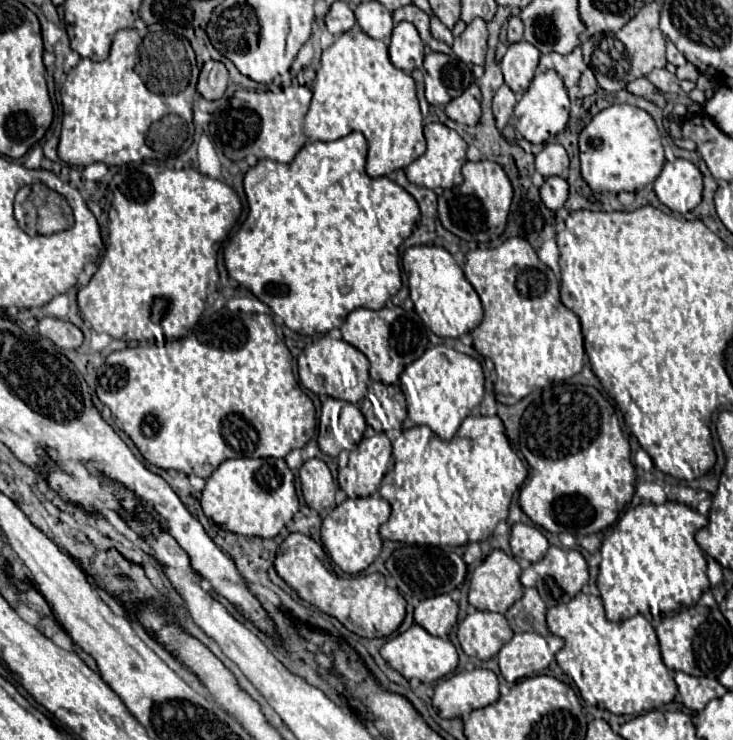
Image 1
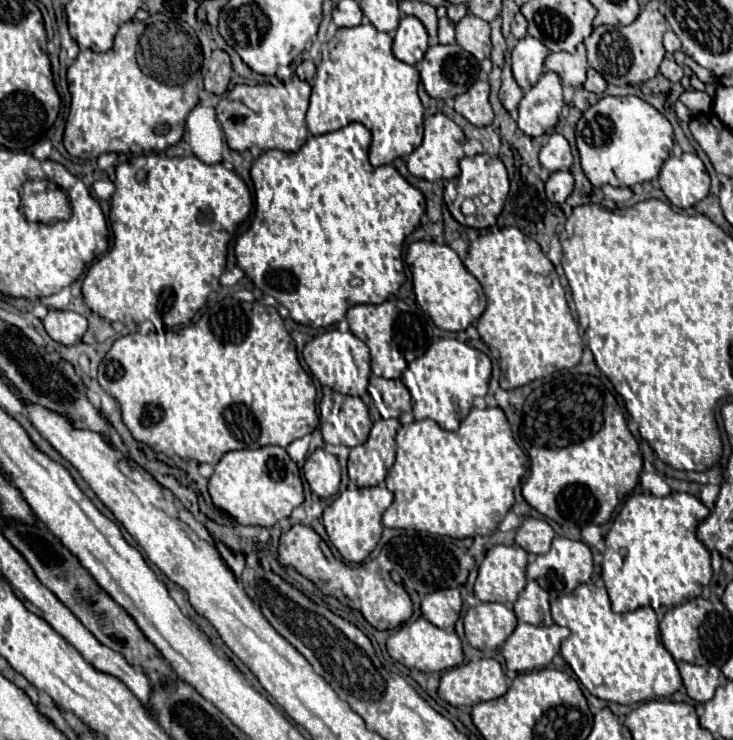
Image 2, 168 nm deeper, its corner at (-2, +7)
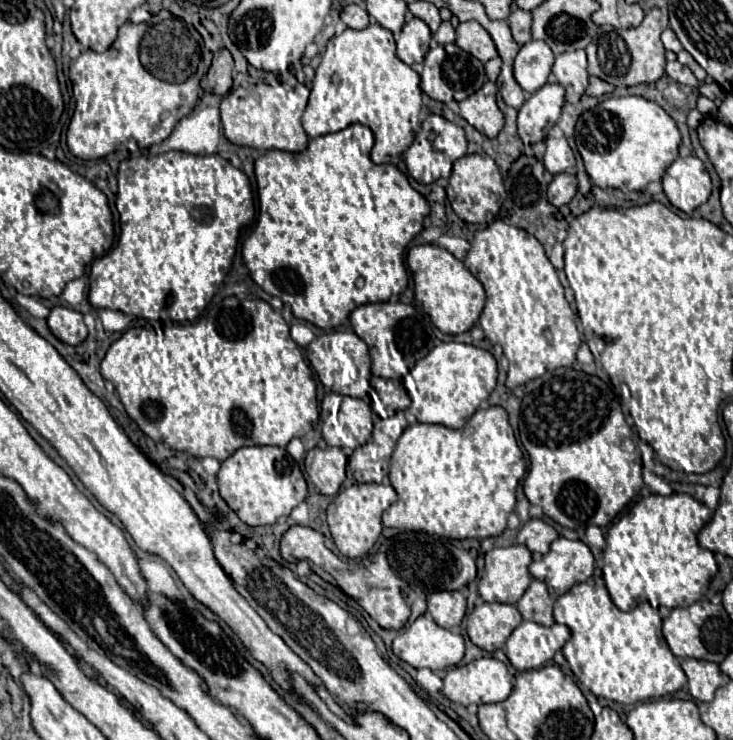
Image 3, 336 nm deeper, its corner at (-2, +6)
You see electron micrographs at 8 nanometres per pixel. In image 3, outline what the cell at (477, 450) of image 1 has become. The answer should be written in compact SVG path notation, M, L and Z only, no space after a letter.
M503 407L479 409L465 425L465 429L449 429L445 425L409 425L397 441L391 457L389 479L399 495L399 501L383 513L385 527L425 531L449 539L487 539L497 537L505 529L505 515L515 509L515 489L525 475L525 459L515 441L513 429Z

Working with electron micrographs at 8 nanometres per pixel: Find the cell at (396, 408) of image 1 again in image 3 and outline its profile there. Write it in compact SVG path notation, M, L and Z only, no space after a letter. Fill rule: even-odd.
M372 376L370 385L369 396L372 401L372 410L382 419L390 417L399 410L405 410L411 404L408 393L400 380ZM394 381L397 383L396 388L393 385Z

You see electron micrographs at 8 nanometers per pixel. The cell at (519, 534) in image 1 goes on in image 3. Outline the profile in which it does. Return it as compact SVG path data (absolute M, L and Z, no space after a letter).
M529 519L521 529L519 529L519 535L517 535L517 543L521 545L527 545L531 553L547 553L549 551L549 545L557 539L557 531L541 521L541 519Z

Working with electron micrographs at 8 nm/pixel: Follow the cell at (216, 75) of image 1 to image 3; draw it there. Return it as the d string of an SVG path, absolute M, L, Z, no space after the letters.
M219 49L213 55L213 63L207 71L207 75L201 79L201 87L207 93L217 93L217 95L225 95L229 93L233 79L231 79L231 71L233 71L233 57L227 49Z

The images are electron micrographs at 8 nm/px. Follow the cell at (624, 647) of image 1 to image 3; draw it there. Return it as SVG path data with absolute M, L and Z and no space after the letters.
M577 583L565 595L555 601L553 609L555 621L565 623L571 629L571 639L563 647L563 655L569 663L573 675L589 687L595 697L605 697L617 703L637 703L645 699L657 699L679 691L687 677L681 669L679 659L671 653L665 637L661 633L661 617L647 601L637 605L633 611L621 611L613 605L605 587Z

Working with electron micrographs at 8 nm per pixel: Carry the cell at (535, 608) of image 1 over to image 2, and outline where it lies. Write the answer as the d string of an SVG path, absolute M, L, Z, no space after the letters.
M527 582L525 590L519 594L517 602L513 604L513 612L519 622L527 622L535 626L553 624L549 612L549 594L537 582Z

